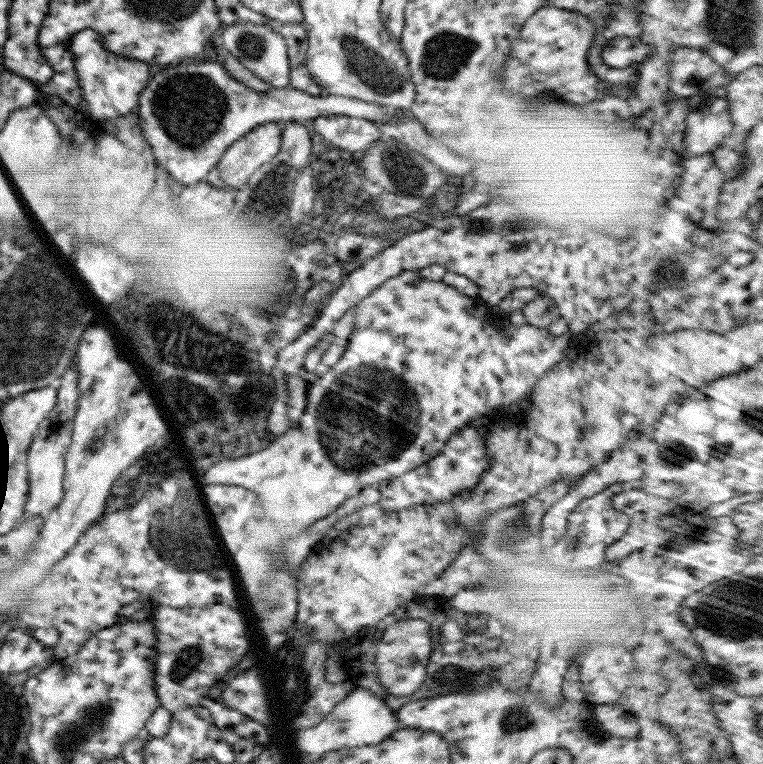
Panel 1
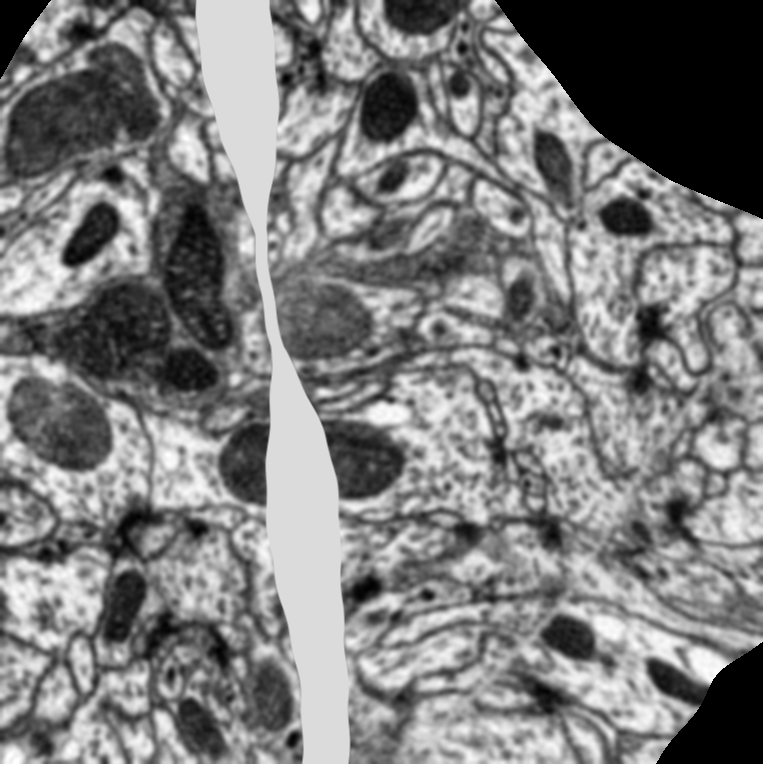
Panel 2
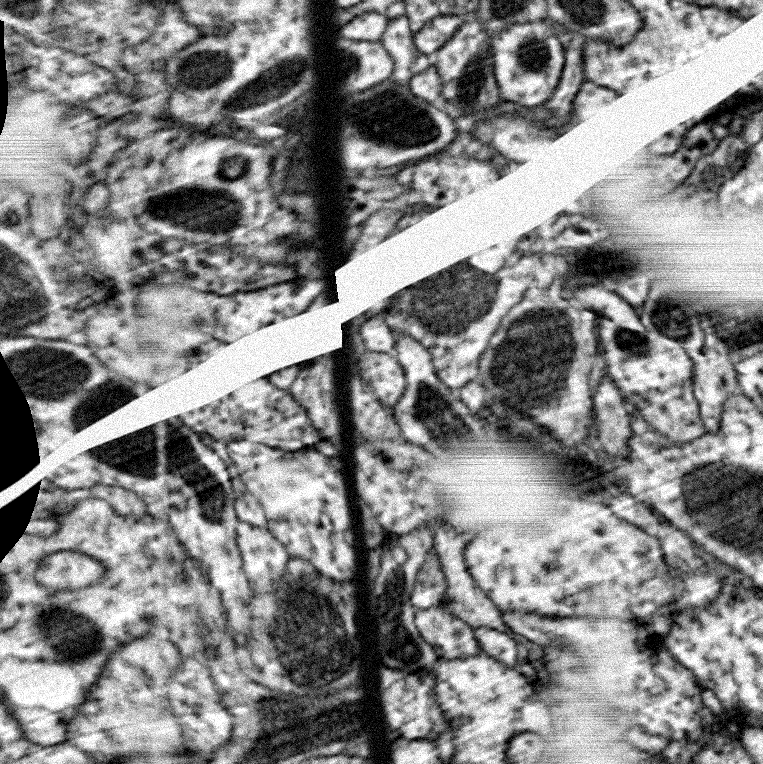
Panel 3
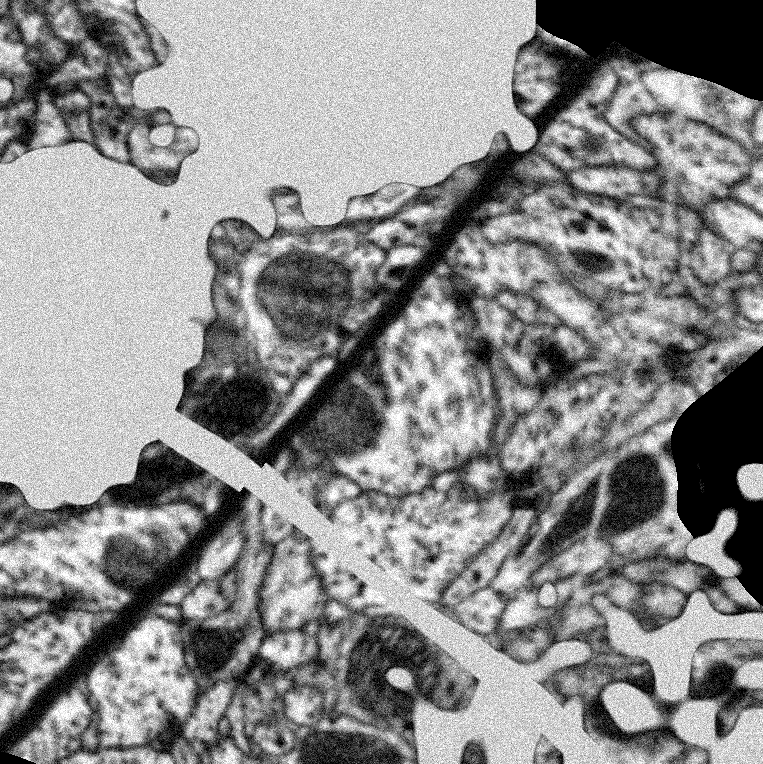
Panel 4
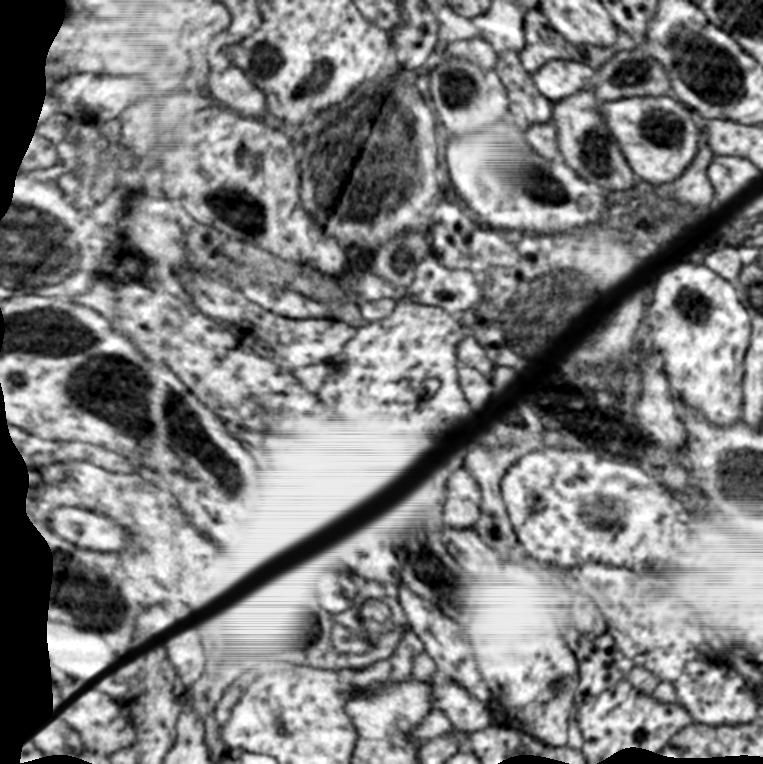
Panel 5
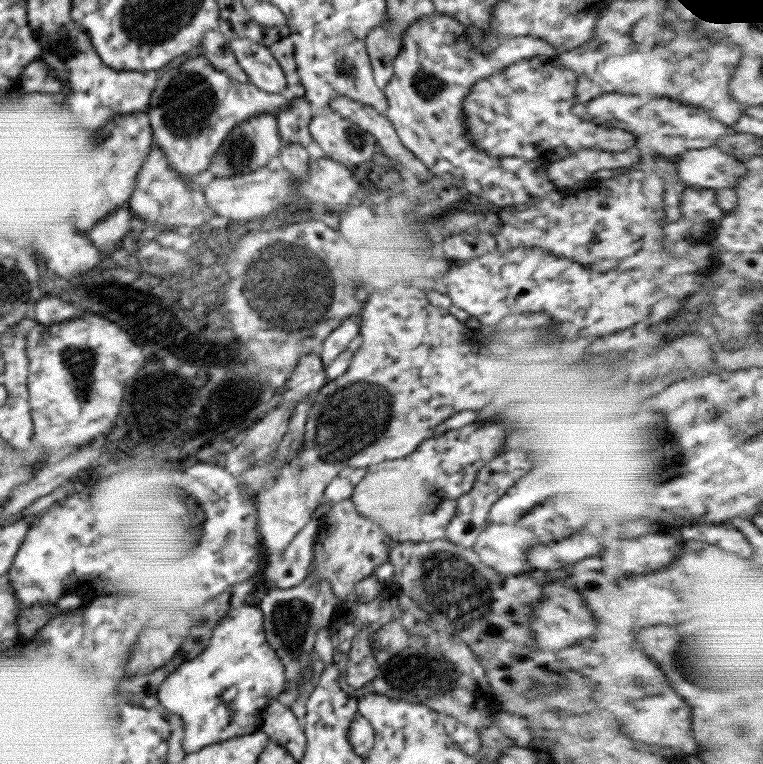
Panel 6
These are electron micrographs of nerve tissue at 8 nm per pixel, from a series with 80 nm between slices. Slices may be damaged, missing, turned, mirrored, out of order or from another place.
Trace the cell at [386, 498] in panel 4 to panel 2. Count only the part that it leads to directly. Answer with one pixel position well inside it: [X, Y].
[358, 560]

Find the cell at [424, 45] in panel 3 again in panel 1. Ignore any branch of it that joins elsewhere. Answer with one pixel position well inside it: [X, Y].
[262, 51]

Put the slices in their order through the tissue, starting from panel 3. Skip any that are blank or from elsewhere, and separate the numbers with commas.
3, 5, 4, 6, 2, 1

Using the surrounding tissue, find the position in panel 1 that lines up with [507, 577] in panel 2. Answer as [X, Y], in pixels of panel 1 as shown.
[585, 438]

